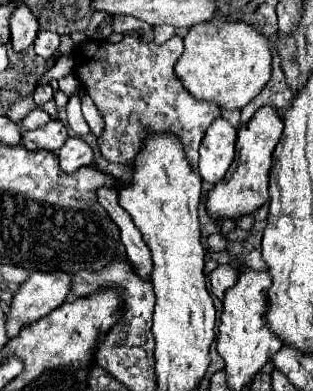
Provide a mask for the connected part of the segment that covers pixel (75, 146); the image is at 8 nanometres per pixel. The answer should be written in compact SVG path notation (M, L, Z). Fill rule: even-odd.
M69 138L59 150L59 164L63 172L75 172L93 162L93 150L81 138Z

